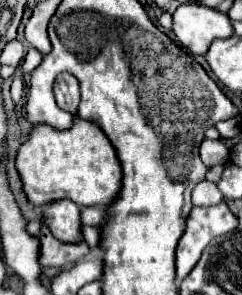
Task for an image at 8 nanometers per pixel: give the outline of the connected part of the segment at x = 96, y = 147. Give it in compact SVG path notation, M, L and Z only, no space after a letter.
M76 118L72 128L68 128L68 130L52 130L52 126L48 126L48 124L36 124L32 128L28 140L18 150L16 170L22 180L22 190L28 198L28 202L34 206L44 206L44 204L60 200L60 198L68 198L68 200L76 202L78 206L96 206L96 204L108 206L112 202L112 198L118 194L120 178L122 178L116 152L114 152L112 144L108 142L106 134L96 124L82 120L82 118Z

